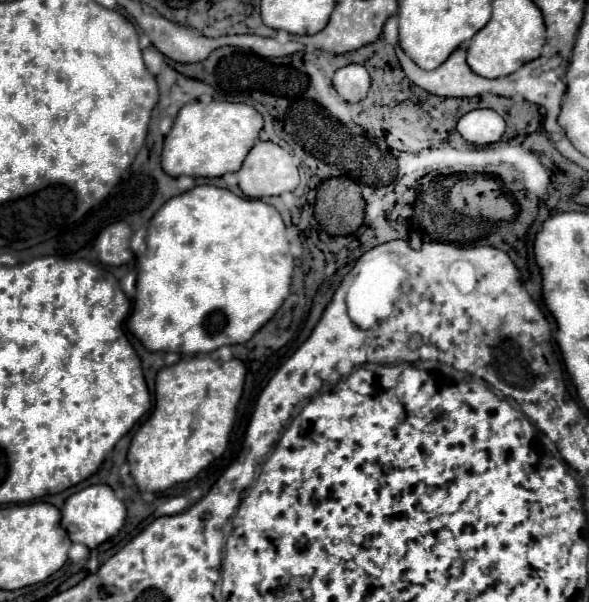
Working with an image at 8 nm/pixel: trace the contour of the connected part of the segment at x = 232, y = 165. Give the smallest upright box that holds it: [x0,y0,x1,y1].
[161,102,263,178]

